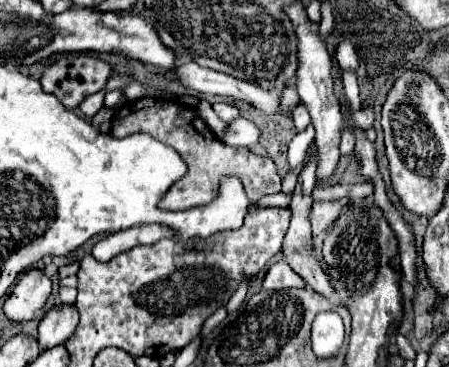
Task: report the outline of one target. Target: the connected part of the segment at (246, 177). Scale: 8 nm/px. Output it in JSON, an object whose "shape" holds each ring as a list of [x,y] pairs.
{"shape":[[[138,99],[134,103],[124,105],[112,117],[112,135],[126,137],[130,133],[150,133],[158,141],[174,147],[188,165],[188,173],[180,181],[176,181],[160,201],[160,207],[166,211],[186,211],[190,207],[210,203],[218,195],[218,185],[222,177],[238,177],[252,203],[256,203],[268,193],[278,193],[282,187],[282,179],[278,177],[270,157],[254,155],[246,147],[224,145],[202,121],[198,111],[186,107],[180,101]]]}

